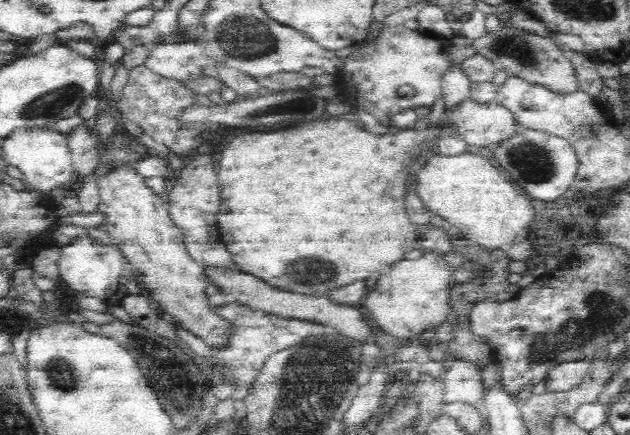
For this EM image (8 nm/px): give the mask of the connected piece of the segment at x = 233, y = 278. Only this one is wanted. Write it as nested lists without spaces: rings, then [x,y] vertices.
[[[207,267],[204,268],[206,276],[219,288],[220,293],[228,294],[233,302],[247,306],[253,310],[259,310],[273,316],[279,316],[287,319],[301,319],[304,321],[314,322],[325,326],[332,326],[336,332],[350,340],[359,340],[365,342],[373,330],[365,324],[363,314],[353,308],[353,305],[340,305],[330,299],[329,296],[311,296],[297,292],[289,292],[275,288],[257,277],[251,276],[239,271],[237,268],[227,267]]]

